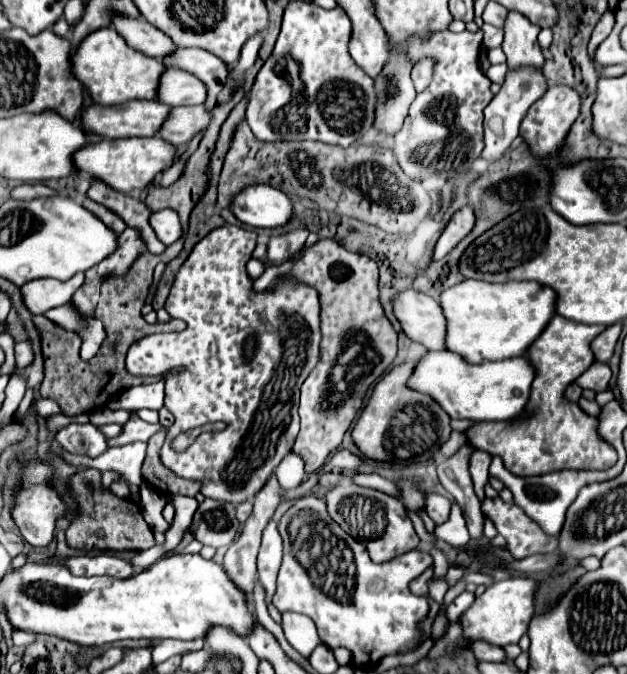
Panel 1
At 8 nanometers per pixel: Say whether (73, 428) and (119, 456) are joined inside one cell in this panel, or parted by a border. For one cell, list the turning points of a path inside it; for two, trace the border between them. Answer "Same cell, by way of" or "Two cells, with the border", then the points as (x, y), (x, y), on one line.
Two cells, with the border (100, 455), (109, 450), (109, 448)

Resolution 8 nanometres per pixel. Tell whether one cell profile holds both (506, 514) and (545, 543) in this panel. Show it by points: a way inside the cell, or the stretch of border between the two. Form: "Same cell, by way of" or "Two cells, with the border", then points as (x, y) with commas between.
Same cell, by way of (543, 541)

